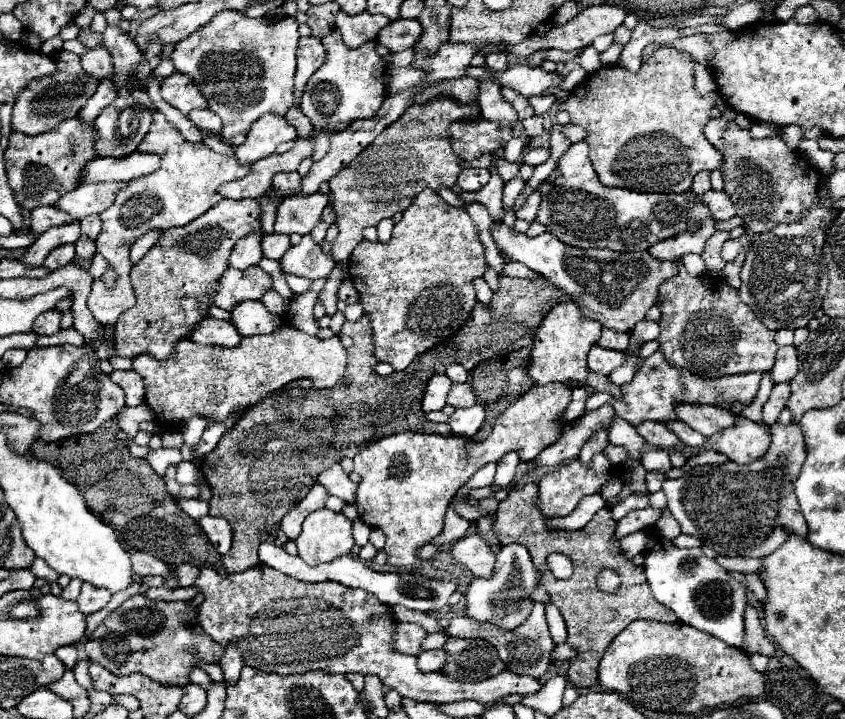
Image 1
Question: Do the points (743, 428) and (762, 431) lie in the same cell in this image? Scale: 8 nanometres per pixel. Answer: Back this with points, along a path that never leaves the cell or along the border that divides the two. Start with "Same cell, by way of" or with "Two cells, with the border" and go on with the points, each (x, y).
Same cell, by way of (752, 431)

